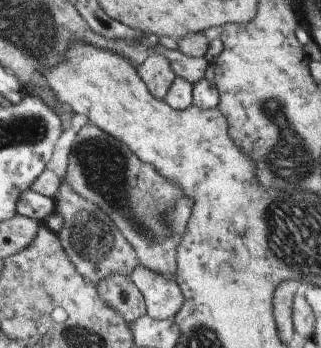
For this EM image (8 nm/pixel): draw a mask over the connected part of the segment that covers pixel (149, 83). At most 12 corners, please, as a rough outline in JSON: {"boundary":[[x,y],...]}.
{"boundary":[[161,54],[135,67],[150,96],[162,100],[175,77]]}

